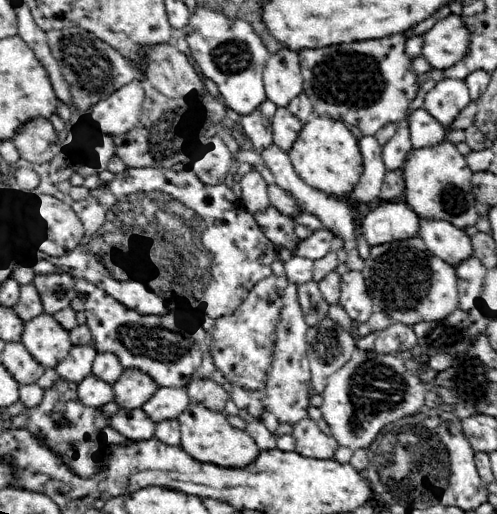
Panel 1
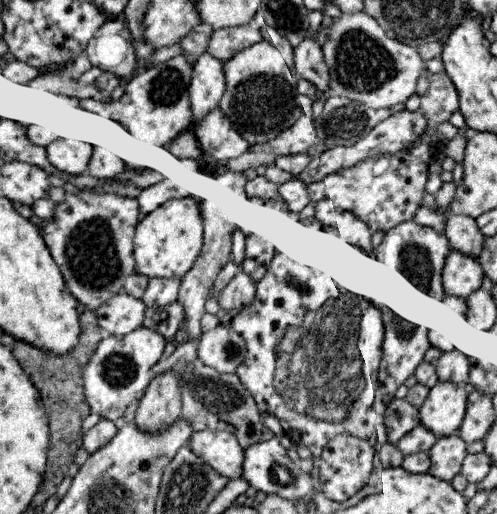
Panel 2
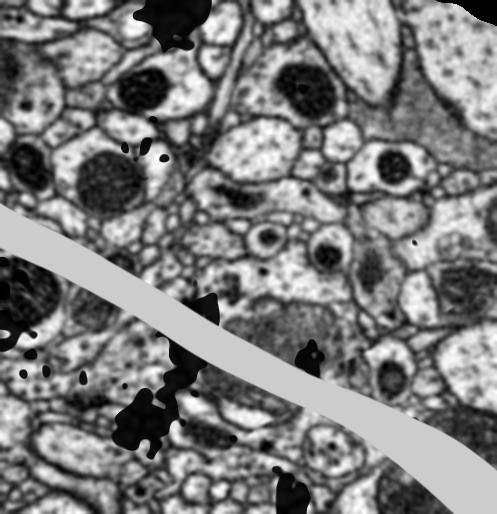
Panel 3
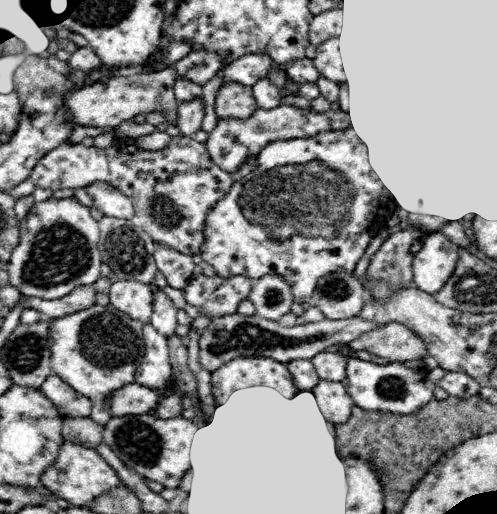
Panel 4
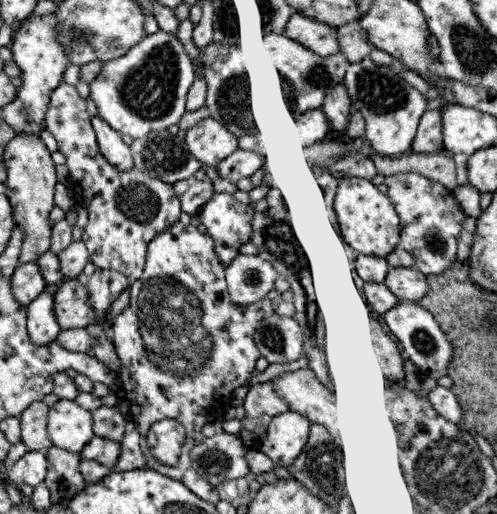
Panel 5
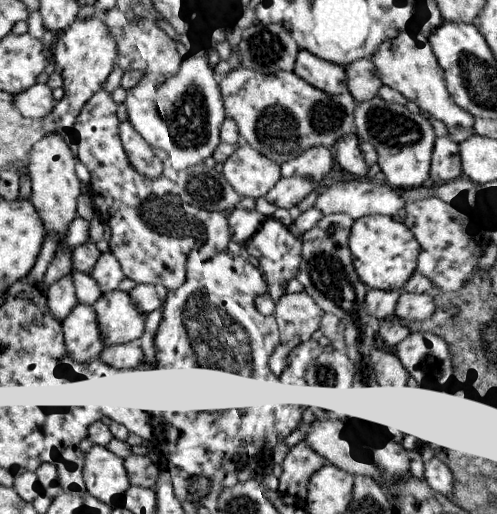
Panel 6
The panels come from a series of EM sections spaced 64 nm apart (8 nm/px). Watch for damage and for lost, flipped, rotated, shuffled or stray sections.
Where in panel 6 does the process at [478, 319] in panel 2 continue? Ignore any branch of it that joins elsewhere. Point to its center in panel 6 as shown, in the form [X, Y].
[82, 341]

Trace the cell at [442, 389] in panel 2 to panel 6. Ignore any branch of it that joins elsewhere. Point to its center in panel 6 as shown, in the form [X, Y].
[105, 477]

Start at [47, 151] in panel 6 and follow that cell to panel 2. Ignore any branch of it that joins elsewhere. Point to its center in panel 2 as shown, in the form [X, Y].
[485, 166]

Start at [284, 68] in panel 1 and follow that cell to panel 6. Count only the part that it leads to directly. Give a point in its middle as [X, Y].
[417, 307]

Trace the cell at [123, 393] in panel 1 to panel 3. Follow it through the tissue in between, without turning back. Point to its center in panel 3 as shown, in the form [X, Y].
[185, 466]

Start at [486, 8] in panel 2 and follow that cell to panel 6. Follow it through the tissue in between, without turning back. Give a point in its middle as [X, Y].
[59, 12]

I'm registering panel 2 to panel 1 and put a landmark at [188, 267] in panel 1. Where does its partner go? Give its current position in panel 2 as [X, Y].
[327, 328]

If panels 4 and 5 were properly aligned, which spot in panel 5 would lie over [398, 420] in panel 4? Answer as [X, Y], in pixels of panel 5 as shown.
[456, 337]

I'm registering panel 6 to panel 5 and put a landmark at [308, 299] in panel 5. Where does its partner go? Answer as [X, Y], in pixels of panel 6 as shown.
[354, 330]

